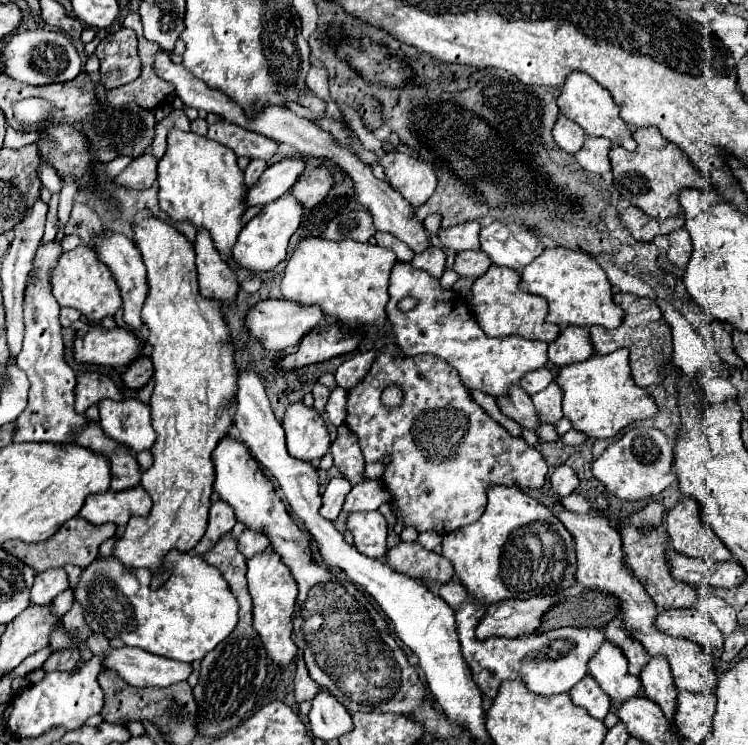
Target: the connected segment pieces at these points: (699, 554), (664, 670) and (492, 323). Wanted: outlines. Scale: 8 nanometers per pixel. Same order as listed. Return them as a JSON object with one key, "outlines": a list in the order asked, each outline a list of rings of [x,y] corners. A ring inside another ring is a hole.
{"outlines":[[[[694,498],[680,500],[666,516],[670,544],[676,552],[690,558],[704,558],[712,562],[730,560],[732,552],[714,534],[710,524],[700,516],[700,506]]],[[[652,656],[650,662],[642,668],[640,680],[644,686],[644,696],[656,702],[664,716],[672,720],[674,716],[674,706],[676,706],[676,686],[672,682],[672,672],[670,664],[666,662],[664,656]]],[[[492,264],[486,274],[474,280],[470,290],[472,290],[472,296],[470,296],[472,312],[478,324],[482,326],[482,330],[486,330],[486,334],[490,336],[520,334],[528,340],[552,342],[560,332],[560,326],[546,324],[546,314],[548,314],[546,300],[542,296],[534,296],[520,290],[520,274],[516,270]]]]}

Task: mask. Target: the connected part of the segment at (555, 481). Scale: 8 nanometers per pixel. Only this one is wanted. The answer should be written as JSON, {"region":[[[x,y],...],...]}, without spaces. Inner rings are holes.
{"region":[[[558,466],[550,476],[550,490],[558,498],[566,498],[568,494],[572,494],[578,488],[578,484],[580,480],[570,466]]]}

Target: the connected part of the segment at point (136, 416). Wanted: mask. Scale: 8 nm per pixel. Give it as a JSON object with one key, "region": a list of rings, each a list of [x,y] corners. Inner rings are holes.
{"region":[[[108,400],[98,402],[100,408],[100,426],[102,430],[118,442],[128,444],[134,452],[152,448],[156,432],[150,424],[150,408],[136,400]]]}

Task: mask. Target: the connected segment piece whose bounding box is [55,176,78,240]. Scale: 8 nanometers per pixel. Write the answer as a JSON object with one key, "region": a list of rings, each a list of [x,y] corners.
{"region":[[[69,176],[62,181],[62,189],[60,192],[60,201],[58,206],[60,228],[56,235],[56,240],[62,240],[65,236],[64,227],[69,220],[74,198],[78,192],[77,190],[77,185],[72,176]]]}

